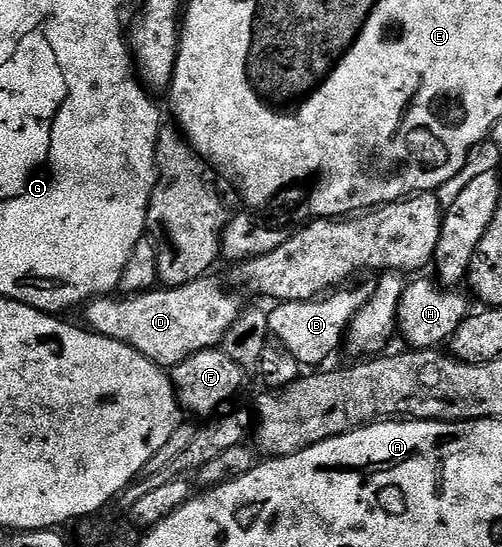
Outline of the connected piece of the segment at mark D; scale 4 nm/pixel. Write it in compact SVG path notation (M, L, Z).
M211 278L195 280L191 284L186 284L180 288L160 287L158 290L150 292L137 292L134 294L124 295L123 300L114 300L114 295L108 294L99 297L98 300L87 301L82 309L82 323L90 331L97 333L98 336L108 336L149 358L154 364L158 364L164 370L175 368L185 358L197 354L206 348L213 348L223 343L223 335L233 326L233 322L239 316L241 305L240 297L232 294L226 287L222 288L219 284L214 284Z

